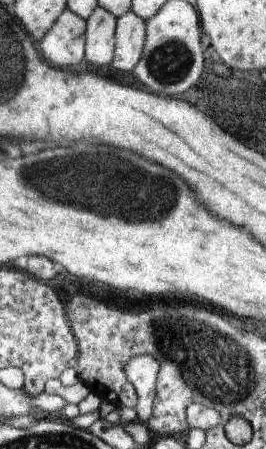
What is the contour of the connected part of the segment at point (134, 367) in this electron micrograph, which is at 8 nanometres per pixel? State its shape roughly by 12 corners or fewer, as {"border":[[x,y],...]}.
{"border":[[135,356],[125,368],[136,386],[138,421],[154,413],[160,362]]}

